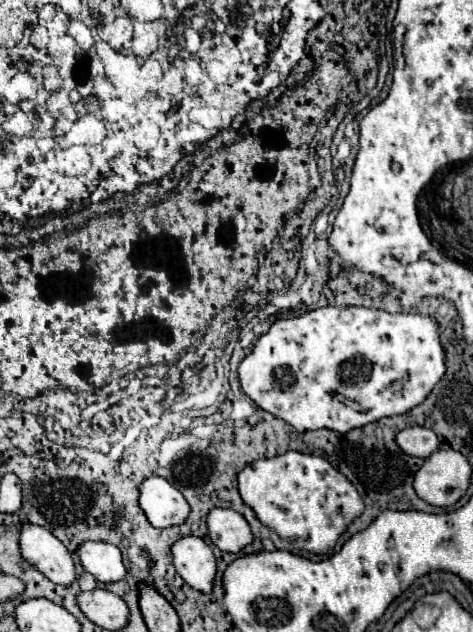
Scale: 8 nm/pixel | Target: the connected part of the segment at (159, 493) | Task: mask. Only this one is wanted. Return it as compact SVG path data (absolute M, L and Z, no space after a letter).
M150 476L140 486L140 508L154 528L170 528L186 522L190 504L170 482Z

